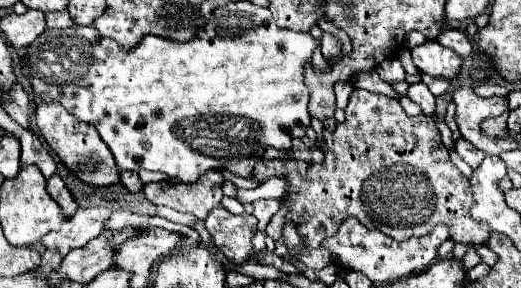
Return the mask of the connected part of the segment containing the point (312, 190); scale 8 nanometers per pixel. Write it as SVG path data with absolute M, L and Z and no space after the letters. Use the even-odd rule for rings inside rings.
M354 89L354 91L352 91L350 103L348 103L348 107L346 107L346 123L338 125L336 131L332 133L332 145L330 145L330 149L326 151L326 159L324 159L320 165L308 169L308 165L302 163L302 161L276 159L276 161L260 161L260 163L256 163L254 169L252 169L252 179L260 181L260 183L264 183L268 177L274 177L274 175L276 175L276 177L284 177L284 179L288 181L288 185L286 185L284 203L280 205L278 213L270 219L270 223L268 223L268 227L266 227L266 235L272 237L274 241L284 243L282 229L284 229L284 225L292 223L292 225L296 227L298 235L300 235L300 243L304 245L304 249L302 249L302 251L296 251L294 255L296 255L298 261L302 261L306 267L310 267L310 269L314 269L314 271L320 271L320 269L332 265L332 257L328 255L328 249L322 247L322 241L324 241L326 237L332 237L332 235L338 231L338 223L342 223L346 217L356 217L362 225L366 225L366 227L370 227L370 229L378 229L378 231L382 231L384 235L392 237L394 241L406 241L406 239L410 239L410 237L414 237L414 235L416 235L416 237L422 237L422 235L430 233L430 231L436 227L436 223L444 223L444 225L450 227L450 239L452 239L454 243L486 243L486 241L490 239L490 235L492 235L492 229L490 229L486 223L480 223L480 221L476 221L476 219L470 217L468 211L470 211L470 207L472 207L472 203L474 203L472 193L470 193L470 183L468 183L468 179L452 165L450 155L446 155L446 147L444 147L442 141L440 141L440 133L436 131L434 121L432 121L430 117L426 117L426 115L408 117L396 99L388 99L388 97L384 97L384 95L370 93L370 91L364 91L364 89ZM390 199L394 199L394 207L386 207L386 203L390 203Z

